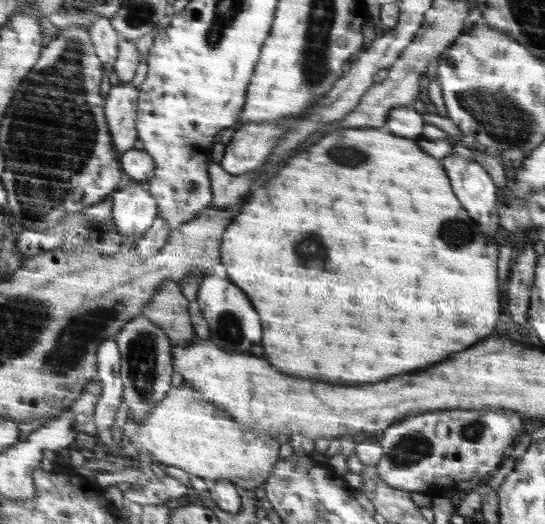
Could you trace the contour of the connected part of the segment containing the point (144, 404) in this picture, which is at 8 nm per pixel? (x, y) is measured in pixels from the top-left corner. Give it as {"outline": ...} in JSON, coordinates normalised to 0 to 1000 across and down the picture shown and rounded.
{"outline":[[[261,599],[224,622],[213,637],[211,653],[222,679],[224,760],[233,771],[235,790],[244,794],[250,809],[257,809],[312,748],[321,660],[297,624]]]}

